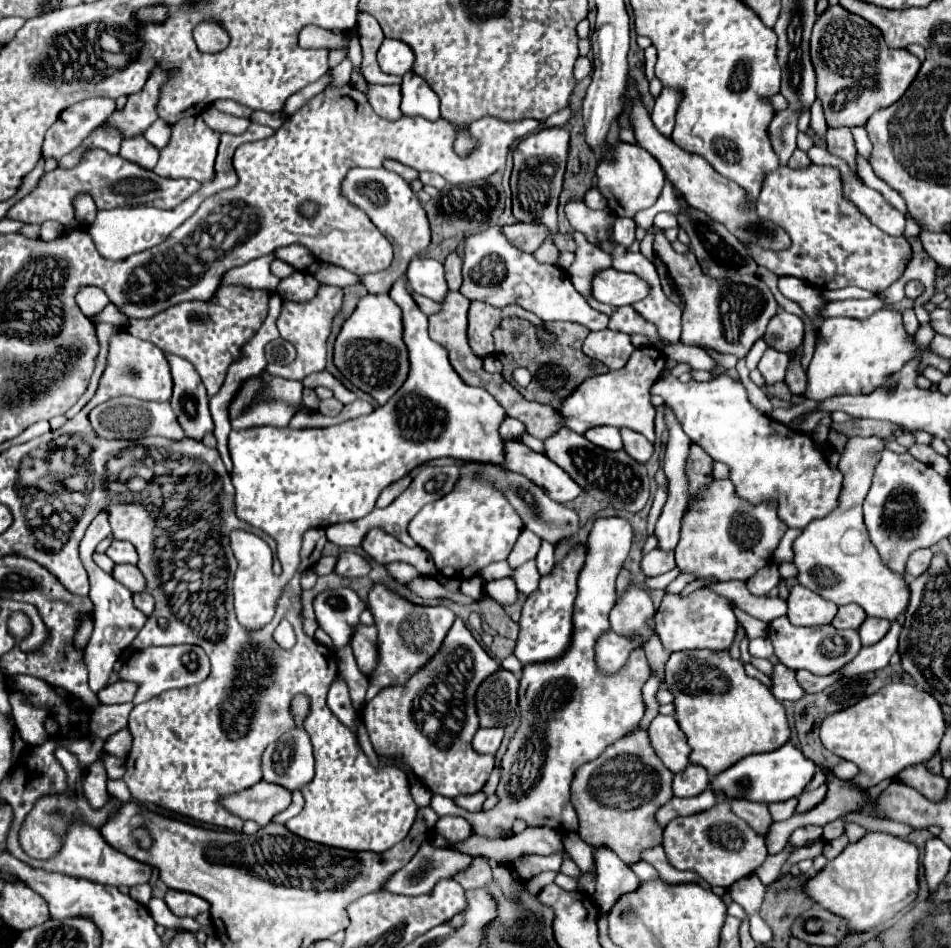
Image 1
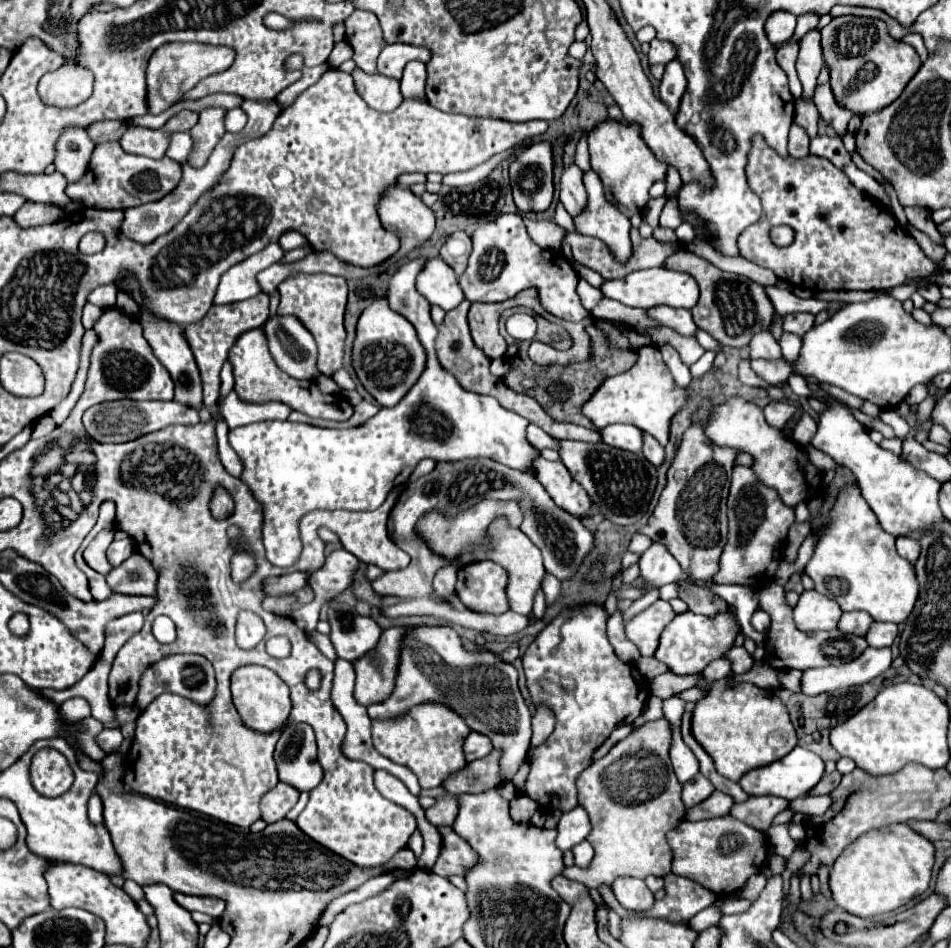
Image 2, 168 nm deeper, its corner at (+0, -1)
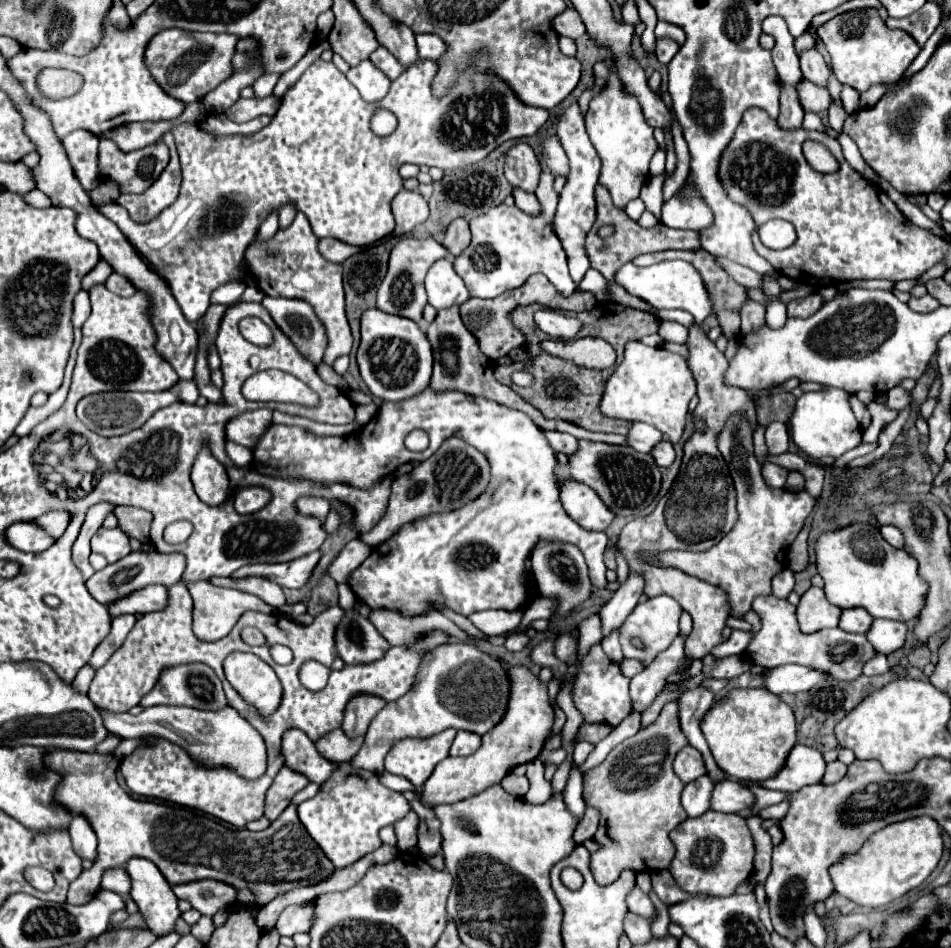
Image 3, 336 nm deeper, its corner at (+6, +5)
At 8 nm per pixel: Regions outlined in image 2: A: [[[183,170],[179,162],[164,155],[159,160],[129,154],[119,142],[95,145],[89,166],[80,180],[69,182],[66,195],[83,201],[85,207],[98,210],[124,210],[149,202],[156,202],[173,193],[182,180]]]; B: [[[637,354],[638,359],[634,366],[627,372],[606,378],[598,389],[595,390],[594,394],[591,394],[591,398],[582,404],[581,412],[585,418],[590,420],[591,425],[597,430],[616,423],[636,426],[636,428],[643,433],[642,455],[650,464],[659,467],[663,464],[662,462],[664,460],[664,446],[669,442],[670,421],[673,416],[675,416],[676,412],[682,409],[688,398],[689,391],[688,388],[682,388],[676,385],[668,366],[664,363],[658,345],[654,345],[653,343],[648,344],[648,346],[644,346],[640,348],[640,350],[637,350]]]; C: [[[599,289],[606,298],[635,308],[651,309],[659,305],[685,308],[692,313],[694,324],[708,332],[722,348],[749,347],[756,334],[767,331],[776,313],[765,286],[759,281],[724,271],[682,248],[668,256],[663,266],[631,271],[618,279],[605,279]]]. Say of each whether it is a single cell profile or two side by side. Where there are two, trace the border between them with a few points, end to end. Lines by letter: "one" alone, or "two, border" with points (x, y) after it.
A: one
B: two, border (643, 433), (649, 433), (663, 447)
C: two, border (663, 266), (685, 271), (696, 282), (697, 300), (688, 310)

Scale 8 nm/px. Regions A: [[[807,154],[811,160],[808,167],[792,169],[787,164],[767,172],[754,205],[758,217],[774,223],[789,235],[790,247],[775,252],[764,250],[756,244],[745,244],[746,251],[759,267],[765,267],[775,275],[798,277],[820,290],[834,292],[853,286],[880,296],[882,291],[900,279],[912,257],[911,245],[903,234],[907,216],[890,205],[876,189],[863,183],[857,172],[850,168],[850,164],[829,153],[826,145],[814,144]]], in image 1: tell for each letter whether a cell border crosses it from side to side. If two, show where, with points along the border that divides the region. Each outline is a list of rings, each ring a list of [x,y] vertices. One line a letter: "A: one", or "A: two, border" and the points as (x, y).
A: two, border (811, 164), (834, 166), (839, 171), (842, 191), (848, 200), (888, 234), (903, 234)

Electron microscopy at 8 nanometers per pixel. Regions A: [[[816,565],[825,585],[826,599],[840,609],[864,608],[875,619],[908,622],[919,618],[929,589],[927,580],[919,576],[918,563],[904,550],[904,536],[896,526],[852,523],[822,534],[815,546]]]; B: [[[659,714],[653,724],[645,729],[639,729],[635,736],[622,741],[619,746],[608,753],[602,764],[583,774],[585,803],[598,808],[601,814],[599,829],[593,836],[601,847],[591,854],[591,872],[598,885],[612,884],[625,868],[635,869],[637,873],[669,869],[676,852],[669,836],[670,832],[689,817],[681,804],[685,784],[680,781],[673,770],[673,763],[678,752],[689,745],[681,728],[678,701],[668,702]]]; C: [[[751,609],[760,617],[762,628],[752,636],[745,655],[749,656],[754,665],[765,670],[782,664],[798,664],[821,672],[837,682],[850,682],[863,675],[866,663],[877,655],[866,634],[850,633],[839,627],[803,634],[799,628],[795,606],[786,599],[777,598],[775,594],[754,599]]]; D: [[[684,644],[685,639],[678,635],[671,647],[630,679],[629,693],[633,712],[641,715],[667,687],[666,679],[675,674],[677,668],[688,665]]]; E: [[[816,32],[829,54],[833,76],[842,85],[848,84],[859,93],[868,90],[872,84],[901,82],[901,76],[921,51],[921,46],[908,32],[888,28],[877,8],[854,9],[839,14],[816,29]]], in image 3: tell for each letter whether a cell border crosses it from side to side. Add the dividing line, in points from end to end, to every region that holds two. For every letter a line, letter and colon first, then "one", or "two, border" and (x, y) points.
A: two, border (878, 526), (879, 533), (892, 546), (903, 549)
B: one
C: one
D: one
E: one

